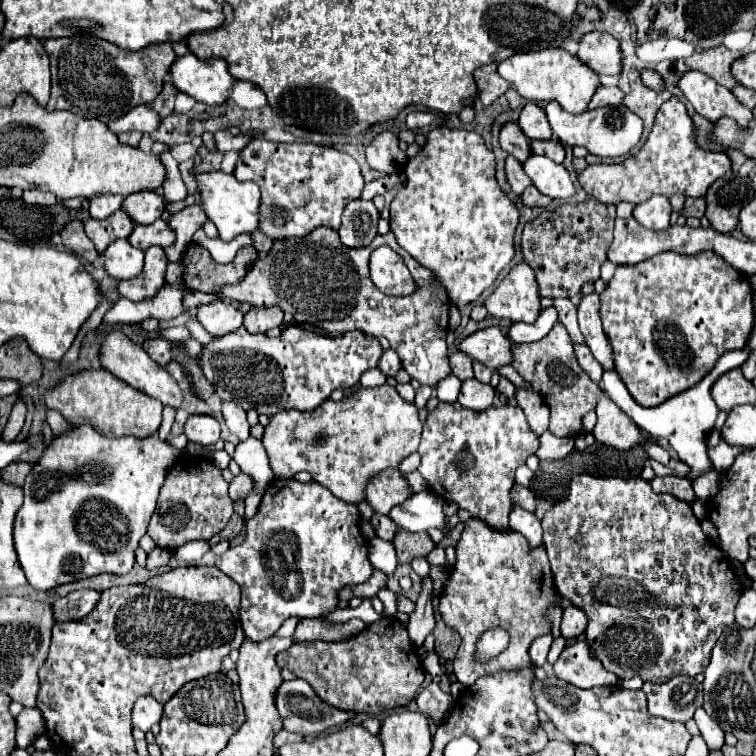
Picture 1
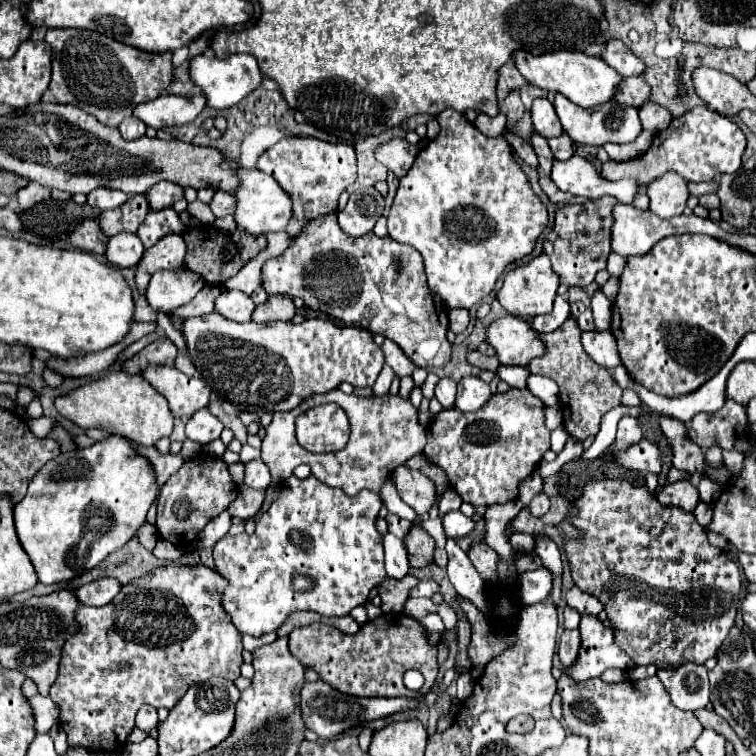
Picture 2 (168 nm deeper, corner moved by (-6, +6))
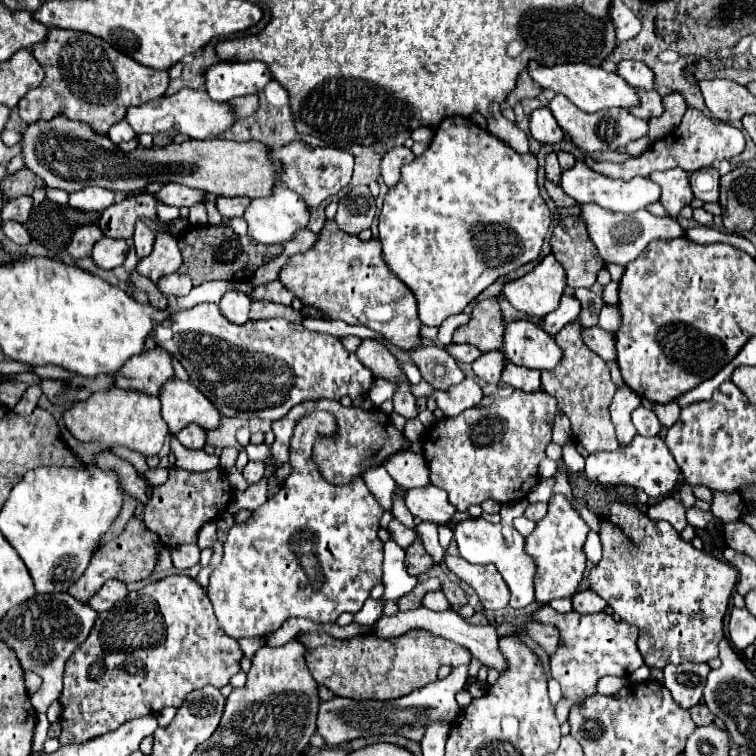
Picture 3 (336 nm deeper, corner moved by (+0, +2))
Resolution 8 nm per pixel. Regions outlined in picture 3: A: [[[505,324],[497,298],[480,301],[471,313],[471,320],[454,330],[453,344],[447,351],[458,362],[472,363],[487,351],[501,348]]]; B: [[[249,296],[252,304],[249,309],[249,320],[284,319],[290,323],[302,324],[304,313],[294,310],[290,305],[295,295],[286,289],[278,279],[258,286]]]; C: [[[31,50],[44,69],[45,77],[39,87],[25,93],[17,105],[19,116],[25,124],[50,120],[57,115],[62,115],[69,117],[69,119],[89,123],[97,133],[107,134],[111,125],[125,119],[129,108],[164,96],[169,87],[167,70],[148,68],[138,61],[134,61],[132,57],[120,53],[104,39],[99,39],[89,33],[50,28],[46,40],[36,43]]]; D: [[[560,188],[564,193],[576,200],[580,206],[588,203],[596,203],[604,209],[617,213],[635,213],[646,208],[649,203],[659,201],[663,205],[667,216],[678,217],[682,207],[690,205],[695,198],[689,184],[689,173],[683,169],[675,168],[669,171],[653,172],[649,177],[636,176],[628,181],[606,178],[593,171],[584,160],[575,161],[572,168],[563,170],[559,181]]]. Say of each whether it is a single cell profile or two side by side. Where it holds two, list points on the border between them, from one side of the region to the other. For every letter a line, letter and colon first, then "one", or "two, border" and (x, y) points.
A: two, border (453, 344), (473, 344), (482, 352)
B: two, border (252, 301), (271, 299), (274, 302), (289, 305)
C: one
D: two, border (648, 178), (651, 178), (659, 187), (659, 200)

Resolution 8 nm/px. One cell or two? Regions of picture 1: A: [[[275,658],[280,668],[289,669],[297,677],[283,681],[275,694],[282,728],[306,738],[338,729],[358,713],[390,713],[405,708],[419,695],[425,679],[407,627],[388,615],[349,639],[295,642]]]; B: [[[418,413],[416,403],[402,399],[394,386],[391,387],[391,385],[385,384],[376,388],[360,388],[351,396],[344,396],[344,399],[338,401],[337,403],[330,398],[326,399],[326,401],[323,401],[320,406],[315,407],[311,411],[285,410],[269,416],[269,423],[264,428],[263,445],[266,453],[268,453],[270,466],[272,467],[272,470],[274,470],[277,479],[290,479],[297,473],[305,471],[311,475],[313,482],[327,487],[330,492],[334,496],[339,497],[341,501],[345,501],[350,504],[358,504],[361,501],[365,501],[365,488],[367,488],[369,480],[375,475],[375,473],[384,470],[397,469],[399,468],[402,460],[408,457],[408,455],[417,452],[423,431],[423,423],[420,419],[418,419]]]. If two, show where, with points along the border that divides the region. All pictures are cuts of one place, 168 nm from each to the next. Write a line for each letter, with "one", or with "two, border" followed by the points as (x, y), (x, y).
A: two, border (297, 678), (303, 678), (325, 702), (342, 711), (346, 710), (354, 714)
B: one

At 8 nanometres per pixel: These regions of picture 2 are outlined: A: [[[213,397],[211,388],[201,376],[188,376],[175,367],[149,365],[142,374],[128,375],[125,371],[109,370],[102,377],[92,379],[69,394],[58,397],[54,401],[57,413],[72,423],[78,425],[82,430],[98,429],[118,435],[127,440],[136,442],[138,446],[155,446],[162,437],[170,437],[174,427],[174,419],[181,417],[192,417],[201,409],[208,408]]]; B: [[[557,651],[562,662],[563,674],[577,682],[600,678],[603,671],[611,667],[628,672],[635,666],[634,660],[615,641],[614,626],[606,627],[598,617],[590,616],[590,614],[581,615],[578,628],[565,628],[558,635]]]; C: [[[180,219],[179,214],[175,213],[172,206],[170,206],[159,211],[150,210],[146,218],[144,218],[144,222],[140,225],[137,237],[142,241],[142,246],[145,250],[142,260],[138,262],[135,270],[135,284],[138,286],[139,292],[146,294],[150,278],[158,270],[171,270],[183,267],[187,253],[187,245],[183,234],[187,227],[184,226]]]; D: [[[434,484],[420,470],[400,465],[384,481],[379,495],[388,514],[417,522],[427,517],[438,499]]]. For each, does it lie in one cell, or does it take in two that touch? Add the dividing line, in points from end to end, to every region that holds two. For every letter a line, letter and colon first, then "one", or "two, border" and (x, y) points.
A: two, border (140, 374), (164, 397), (174, 418)
B: two, border (578, 628), (580, 648), (576, 659), (568, 667), (562, 668)
C: two, border (182, 234), (176, 232), (166, 234), (145, 249)
D: two, border (392, 475), (397, 494), (414, 511), (419, 519)

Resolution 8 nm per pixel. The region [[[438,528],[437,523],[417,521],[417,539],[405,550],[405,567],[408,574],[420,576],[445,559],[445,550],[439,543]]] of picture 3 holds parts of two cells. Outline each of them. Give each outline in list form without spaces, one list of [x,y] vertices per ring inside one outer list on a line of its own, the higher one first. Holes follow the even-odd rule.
[[[417,521],[415,529],[417,538],[422,540],[422,544],[429,556],[432,557],[434,564],[439,564],[446,556],[444,548],[439,543],[438,528],[437,523]]]
[[[417,538],[405,551],[405,567],[408,574],[412,576],[420,576],[420,574],[426,573],[433,567],[433,559],[426,552],[426,548],[424,548],[420,538]]]

